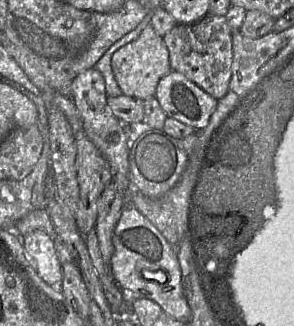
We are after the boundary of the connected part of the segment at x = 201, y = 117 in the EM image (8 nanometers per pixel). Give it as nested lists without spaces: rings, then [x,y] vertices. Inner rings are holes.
[[[175,70],[159,81],[155,96],[168,117],[196,130],[208,126],[218,105],[217,99]]]

